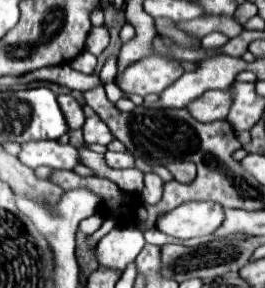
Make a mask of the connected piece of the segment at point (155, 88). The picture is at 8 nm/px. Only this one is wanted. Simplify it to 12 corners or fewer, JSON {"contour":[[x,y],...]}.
{"contour":[[149,57],[129,65],[125,93],[159,95],[181,75],[177,61]]}

